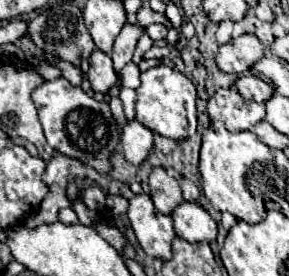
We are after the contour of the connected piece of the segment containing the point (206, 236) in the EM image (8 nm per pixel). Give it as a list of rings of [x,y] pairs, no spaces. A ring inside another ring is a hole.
[[[182,202],[176,206],[172,220],[176,234],[188,242],[212,242],[216,238],[216,222],[196,202]]]

